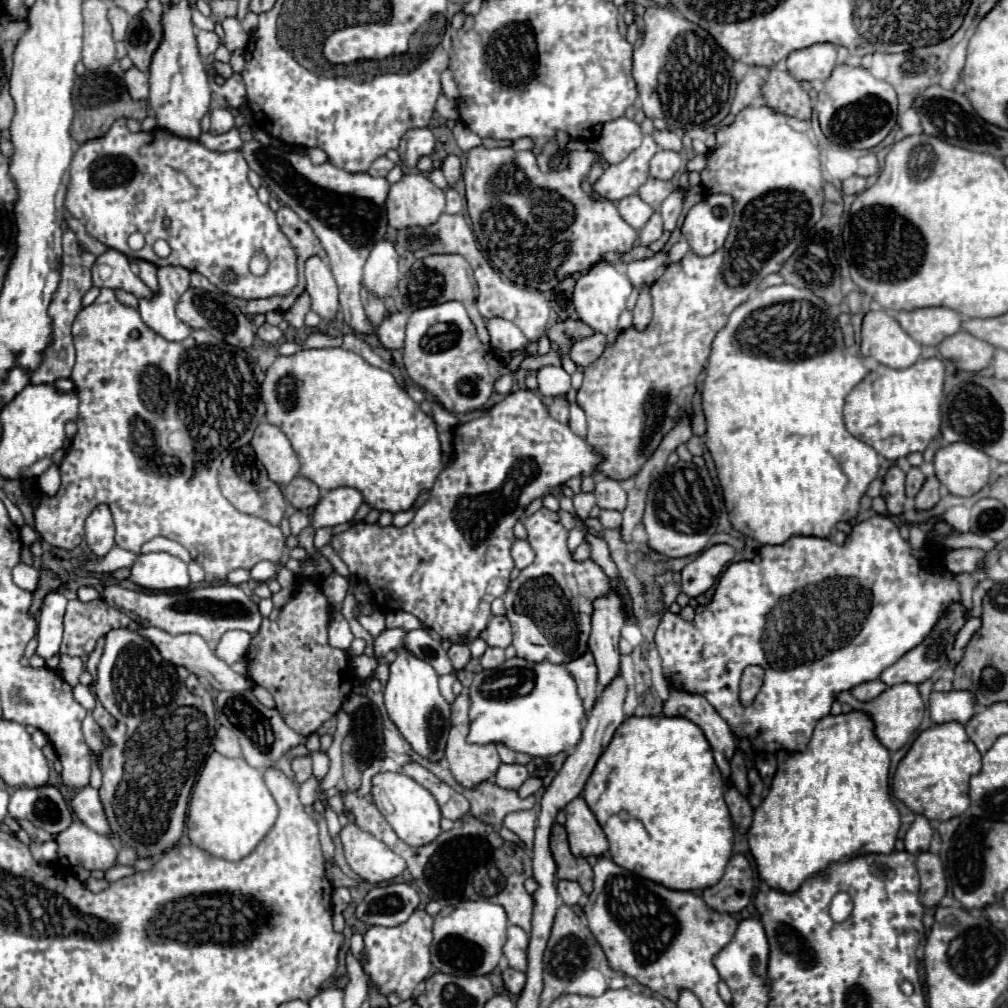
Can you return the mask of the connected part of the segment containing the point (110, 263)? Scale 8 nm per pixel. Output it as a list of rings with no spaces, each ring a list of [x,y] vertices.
[[[107,250],[93,264],[93,286],[113,290],[123,288],[135,294],[139,300],[153,298],[153,290],[137,274],[131,272],[127,256],[117,250]]]

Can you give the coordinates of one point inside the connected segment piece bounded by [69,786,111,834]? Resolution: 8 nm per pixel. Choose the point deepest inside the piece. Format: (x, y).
(86, 804)

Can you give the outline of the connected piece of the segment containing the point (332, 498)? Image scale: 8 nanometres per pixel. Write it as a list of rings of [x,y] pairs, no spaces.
[[[335,488],[323,494],[319,504],[313,510],[313,528],[345,524],[353,518],[357,508],[363,504],[361,492],[355,488]]]

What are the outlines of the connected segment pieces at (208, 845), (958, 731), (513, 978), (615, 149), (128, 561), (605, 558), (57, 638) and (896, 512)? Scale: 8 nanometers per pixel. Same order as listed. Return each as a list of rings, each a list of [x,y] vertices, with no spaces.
[[[213,752],[193,786],[187,834],[191,842],[223,860],[241,860],[265,838],[277,820],[277,804],[265,786],[263,772],[249,766],[243,758],[225,758]]]
[[[945,722],[937,724],[925,732],[921,732],[905,758],[899,762],[897,772],[893,776],[893,794],[915,814],[923,814],[927,820],[951,820],[963,814],[969,808],[969,778],[981,770],[981,754],[977,752],[975,744],[967,738],[963,724],[959,722]]]
[[[507,968],[507,970],[503,970],[503,982],[505,982],[505,988],[517,996],[525,984],[525,974],[519,970]]]
[[[625,116],[611,120],[603,126],[599,138],[603,160],[607,164],[619,164],[629,152],[633,152],[633,148],[637,148],[637,144],[641,144],[641,136],[643,134],[633,120]]]
[[[115,546],[103,560],[93,562],[93,564],[85,564],[85,570],[93,570],[93,572],[115,572],[119,568],[129,568],[137,556],[139,554]]]
[[[587,534],[585,540],[591,544],[591,558],[597,560],[597,564],[601,564],[601,568],[605,568],[605,574],[613,580],[613,590],[615,590],[617,584],[619,584],[619,572],[617,572],[615,562],[611,560],[611,554],[609,554],[609,548],[607,548],[605,540],[603,538],[595,538],[591,534]]]
[[[59,592],[49,594],[43,600],[43,608],[39,612],[39,628],[37,628],[37,656],[49,660],[59,654],[63,642],[63,616],[67,608],[67,598]]]
[[[893,466],[887,472],[885,484],[883,484],[883,496],[887,502],[889,516],[901,516],[907,494],[905,494],[905,472],[899,466]]]

